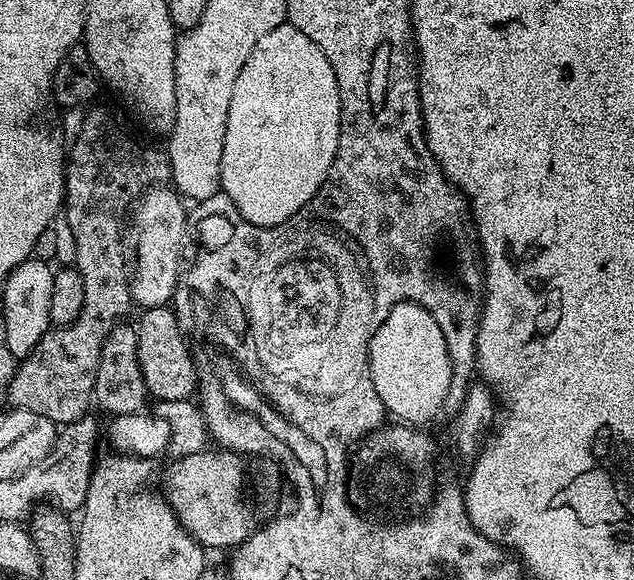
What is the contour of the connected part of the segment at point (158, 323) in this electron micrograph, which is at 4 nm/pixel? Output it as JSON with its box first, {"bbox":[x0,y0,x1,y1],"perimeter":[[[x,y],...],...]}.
{"bbox":[135,307,199,402],"perimeter":[[[162,307],[146,309],[140,315],[141,322],[135,325],[137,358],[145,385],[149,388],[149,397],[158,402],[192,398],[199,389],[199,365],[191,352],[190,342],[189,345],[185,342],[187,337],[176,312],[172,308]]]}

